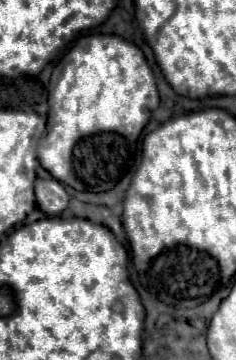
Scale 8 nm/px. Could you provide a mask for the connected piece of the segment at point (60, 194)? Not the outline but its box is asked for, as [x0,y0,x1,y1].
[35,178,69,216]

